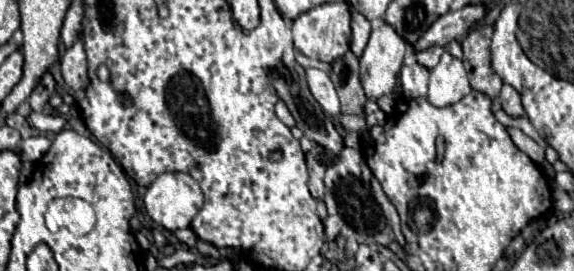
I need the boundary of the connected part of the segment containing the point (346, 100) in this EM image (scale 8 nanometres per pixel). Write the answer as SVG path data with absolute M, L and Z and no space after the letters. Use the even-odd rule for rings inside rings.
M347 51L339 61L333 63L331 81L341 99L341 113L363 115L367 97L359 83L359 61L351 51Z

